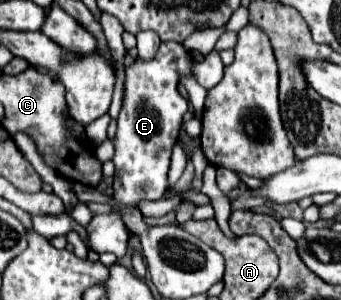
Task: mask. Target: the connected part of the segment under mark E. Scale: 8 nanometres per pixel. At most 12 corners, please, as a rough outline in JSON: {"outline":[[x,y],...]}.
{"outline":[[180,42],[126,66],[114,198],[160,200],[188,100],[182,76],[216,84],[218,52]]}

